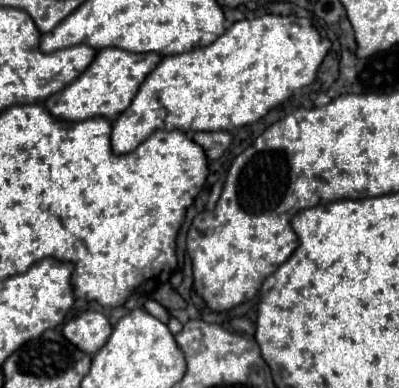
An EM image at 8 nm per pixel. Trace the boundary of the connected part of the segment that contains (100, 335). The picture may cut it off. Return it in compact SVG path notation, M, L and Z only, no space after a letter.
M86 310L80 316L68 320L62 332L76 348L94 356L106 344L108 336L112 334L112 326L104 314Z

